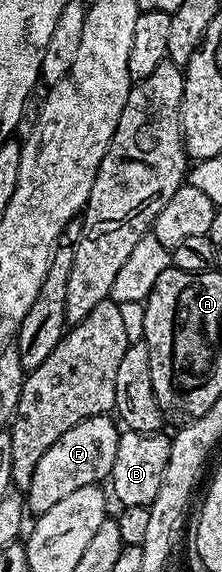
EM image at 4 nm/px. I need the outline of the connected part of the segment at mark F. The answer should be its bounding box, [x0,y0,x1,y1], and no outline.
[26,414,121,516]

